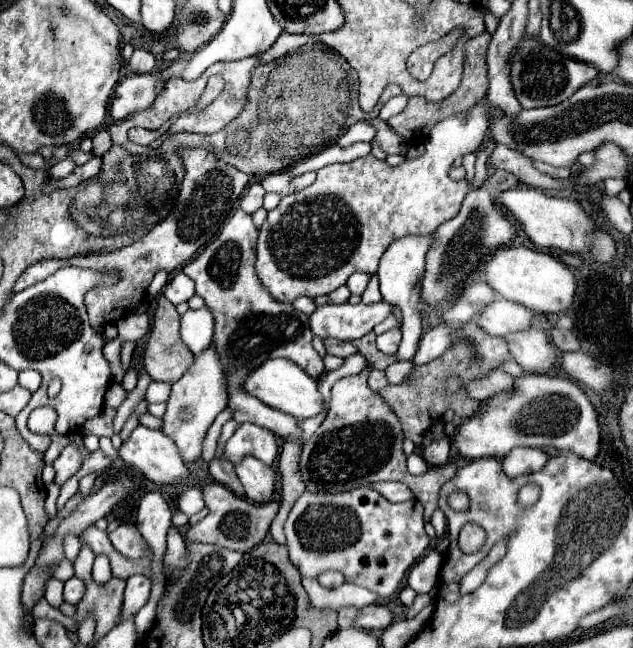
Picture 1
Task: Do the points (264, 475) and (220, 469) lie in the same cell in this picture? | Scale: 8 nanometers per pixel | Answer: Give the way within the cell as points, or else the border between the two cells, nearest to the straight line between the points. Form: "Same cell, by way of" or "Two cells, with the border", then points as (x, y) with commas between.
Two cells, with the border (235, 466), (236, 475), (239, 477), (240, 483), (243, 485), (246, 497)

